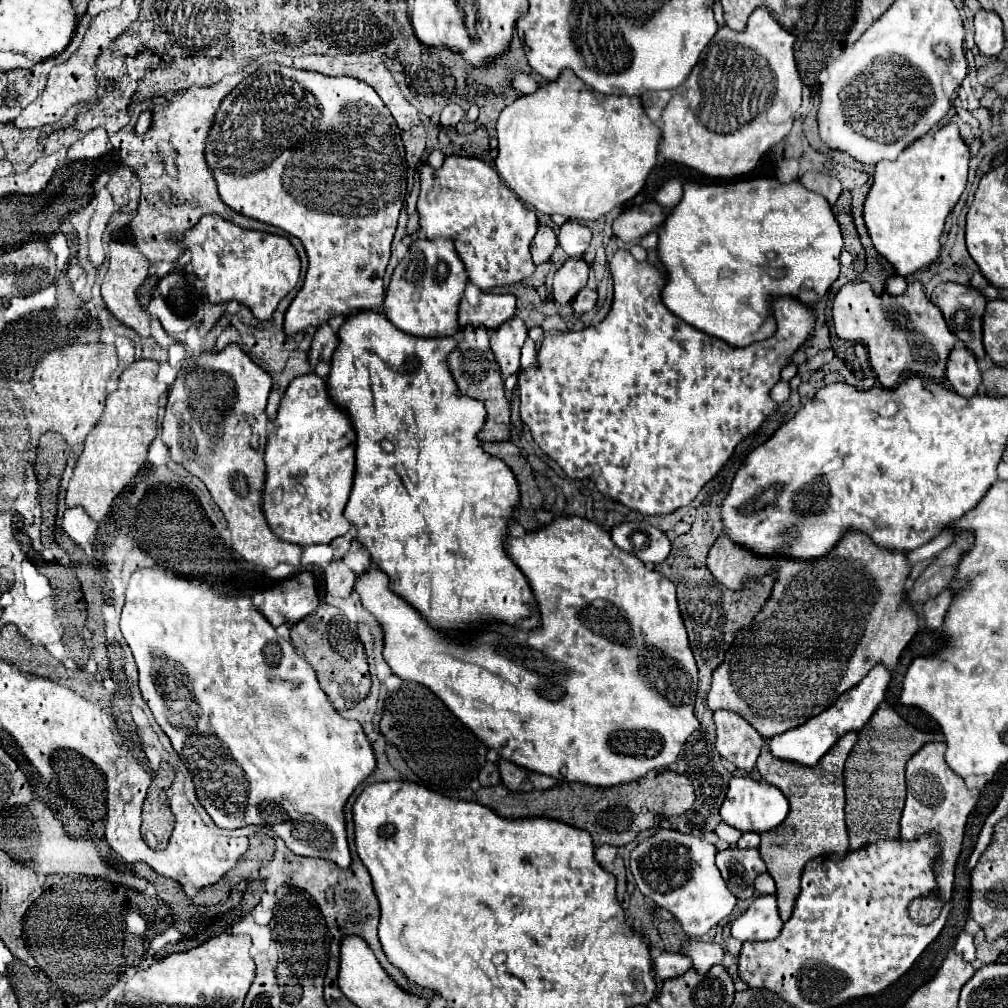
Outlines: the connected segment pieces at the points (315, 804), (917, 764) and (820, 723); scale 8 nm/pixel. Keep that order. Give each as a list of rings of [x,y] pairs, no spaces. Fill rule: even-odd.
[[[141,568],[131,574],[131,582],[125,596],[125,606],[121,612],[121,632],[133,650],[135,662],[139,666],[139,688],[143,694],[143,700],[147,702],[149,710],[153,712],[157,724],[161,730],[169,736],[177,756],[183,760],[187,770],[193,776],[195,792],[199,798],[199,804],[207,810],[207,814],[213,818],[213,822],[219,828],[225,830],[237,830],[243,826],[269,826],[273,832],[277,832],[289,850],[301,856],[319,856],[325,860],[331,860],[339,864],[341,868],[347,868],[351,864],[351,854],[347,846],[347,832],[345,832],[345,814],[343,806],[351,792],[361,784],[373,770],[375,770],[375,756],[371,750],[371,744],[361,728],[359,722],[343,718],[325,692],[321,690],[315,670],[309,666],[309,662],[297,654],[291,642],[277,636],[275,628],[269,624],[269,620],[253,606],[249,596],[219,596],[211,592],[211,586],[191,582],[191,578],[163,570],[163,568]]]
[[[929,742],[907,762],[907,772],[905,772],[907,800],[905,800],[905,808],[901,816],[901,838],[917,840],[921,836],[935,834],[941,844],[941,852],[943,852],[933,864],[939,890],[931,896],[921,898],[921,900],[927,898],[929,902],[913,902],[909,906],[911,918],[919,924],[933,922],[939,916],[943,902],[951,898],[955,862],[957,862],[957,856],[961,852],[961,842],[963,842],[963,824],[967,822],[967,816],[971,808],[975,808],[975,800],[979,798],[979,792],[967,790],[963,778],[947,766],[943,756],[945,756],[945,742]]]
[[[875,666],[855,688],[851,688],[851,692],[845,692],[843,696],[839,696],[839,700],[831,708],[827,708],[827,712],[821,712],[819,716],[807,720],[807,724],[803,724],[799,728],[793,728],[779,736],[769,738],[771,756],[779,758],[779,760],[801,764],[801,766],[815,766],[821,760],[821,756],[841,736],[845,736],[847,732],[859,732],[869,722],[869,718],[873,716],[873,712],[885,698],[889,680],[891,680],[891,674],[887,670],[883,670],[881,666]]]

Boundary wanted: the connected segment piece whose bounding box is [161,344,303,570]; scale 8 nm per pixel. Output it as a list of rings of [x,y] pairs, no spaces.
[[[227,344],[219,352],[211,350],[185,360],[169,390],[161,426],[161,440],[169,448],[171,460],[183,464],[187,472],[199,478],[223,512],[233,550],[261,570],[275,568],[281,562],[299,566],[303,552],[297,544],[281,542],[281,538],[271,532],[261,510],[265,476],[263,452],[267,438],[265,404],[269,390],[271,376],[237,344]]]

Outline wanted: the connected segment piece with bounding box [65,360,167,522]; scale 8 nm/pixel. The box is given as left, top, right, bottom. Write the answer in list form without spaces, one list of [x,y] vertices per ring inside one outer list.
[[[135,360],[123,370],[117,390],[107,394],[105,410],[83,442],[83,452],[73,466],[73,476],[67,488],[67,508],[81,506],[95,522],[101,522],[111,508],[111,502],[121,494],[129,480],[147,460],[147,448],[157,436],[159,398],[167,386],[155,380],[159,364],[153,360]]]

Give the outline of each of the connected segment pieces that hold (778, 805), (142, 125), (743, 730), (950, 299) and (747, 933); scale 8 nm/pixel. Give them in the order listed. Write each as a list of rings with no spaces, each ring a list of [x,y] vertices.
[[[731,778],[725,802],[719,812],[721,812],[721,818],[725,824],[729,824],[741,832],[765,832],[765,830],[779,826],[785,820],[785,816],[789,812],[789,802],[781,794],[781,790],[771,784],[755,782],[751,778]]]
[[[145,110],[141,116],[139,116],[139,120],[137,120],[137,124],[135,124],[135,134],[145,134],[149,128],[151,128],[151,120],[153,120],[153,112],[151,110]]]
[[[717,710],[715,720],[715,746],[719,754],[733,766],[751,772],[755,768],[757,756],[761,754],[765,738],[739,714]]]
[[[945,282],[933,290],[931,302],[943,312],[947,328],[967,346],[967,350],[973,352],[975,358],[983,358],[981,318],[987,300],[971,286]]]
[[[761,894],[751,902],[747,912],[733,922],[731,934],[741,942],[773,940],[779,936],[781,928],[783,920],[779,918],[775,894]]]

